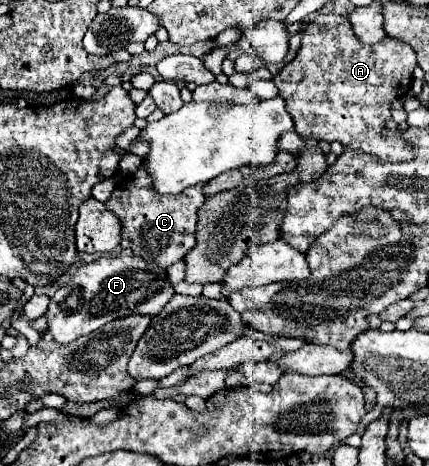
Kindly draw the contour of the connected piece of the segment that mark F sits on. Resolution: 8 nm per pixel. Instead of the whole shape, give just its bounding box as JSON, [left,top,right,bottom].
[45,249,175,343]

